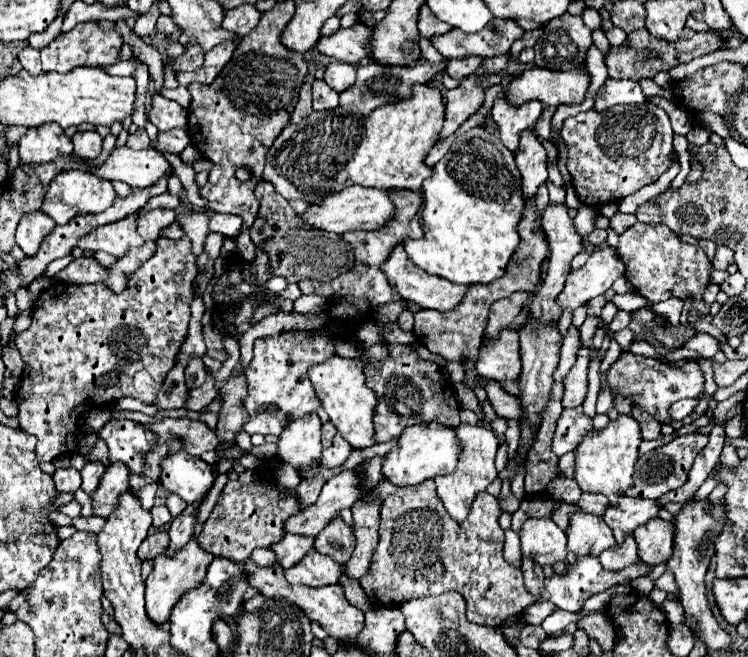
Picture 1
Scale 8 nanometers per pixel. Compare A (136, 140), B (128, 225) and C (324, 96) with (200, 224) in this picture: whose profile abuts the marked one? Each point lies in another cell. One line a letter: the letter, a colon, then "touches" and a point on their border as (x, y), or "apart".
A: apart
B: apart
C: apart

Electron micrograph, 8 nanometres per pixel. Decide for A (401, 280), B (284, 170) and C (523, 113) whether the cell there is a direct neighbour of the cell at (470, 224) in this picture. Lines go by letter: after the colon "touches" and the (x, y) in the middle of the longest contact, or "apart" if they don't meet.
A: touches (428, 271)
B: touches (424, 197)
C: touches (504, 144)

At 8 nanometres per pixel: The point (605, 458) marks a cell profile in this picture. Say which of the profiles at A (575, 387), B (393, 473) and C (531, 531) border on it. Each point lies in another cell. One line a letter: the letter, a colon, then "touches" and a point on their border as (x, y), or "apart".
A: apart
B: apart
C: apart

